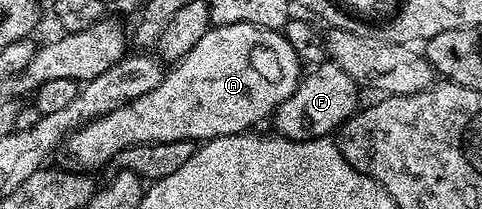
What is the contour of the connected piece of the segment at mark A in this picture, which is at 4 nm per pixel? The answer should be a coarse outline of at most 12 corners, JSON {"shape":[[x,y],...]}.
{"shape":[[214,25],[152,91],[73,130],[65,164],[245,134],[296,91],[285,32]]}

